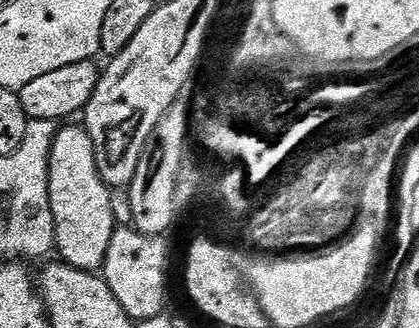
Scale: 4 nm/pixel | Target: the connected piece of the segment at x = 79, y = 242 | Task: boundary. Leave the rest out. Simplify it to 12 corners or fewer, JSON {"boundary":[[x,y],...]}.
{"boundary":[[63,126],[48,193],[57,258],[101,272],[116,224],[85,126]]}

